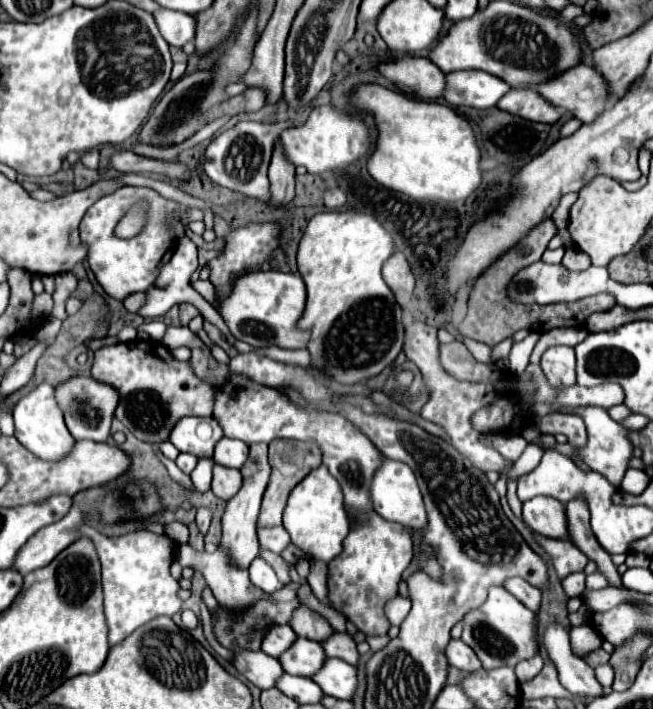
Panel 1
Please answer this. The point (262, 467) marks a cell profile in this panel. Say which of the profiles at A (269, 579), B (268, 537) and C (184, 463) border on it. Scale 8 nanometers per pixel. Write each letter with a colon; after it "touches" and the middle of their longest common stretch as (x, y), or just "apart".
A: touches (252, 561)
B: touches (257, 536)
C: apart

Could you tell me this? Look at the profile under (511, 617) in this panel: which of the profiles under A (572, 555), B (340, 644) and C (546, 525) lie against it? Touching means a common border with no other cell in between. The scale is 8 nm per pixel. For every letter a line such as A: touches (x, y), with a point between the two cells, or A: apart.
A: apart
B: apart
C: apart

